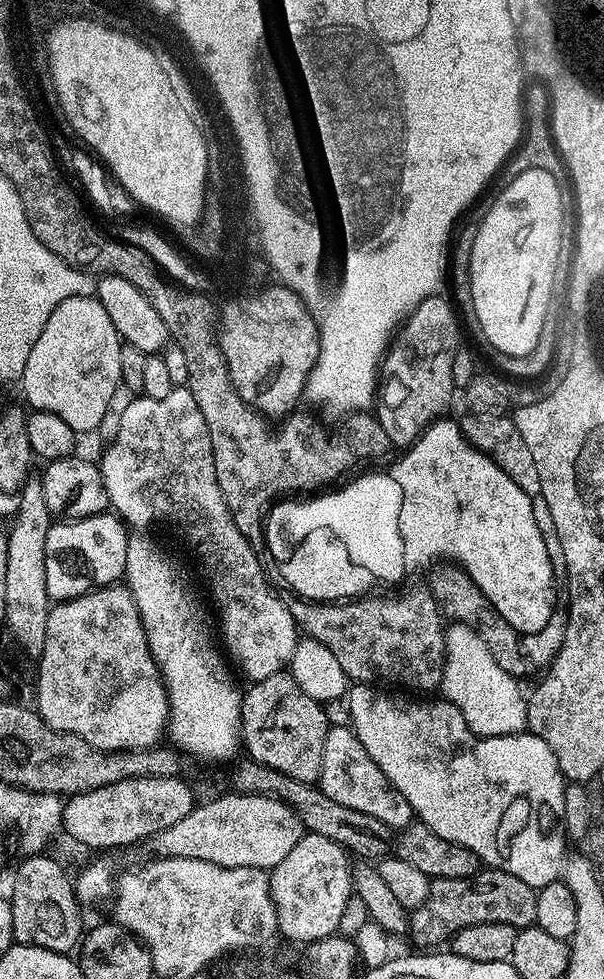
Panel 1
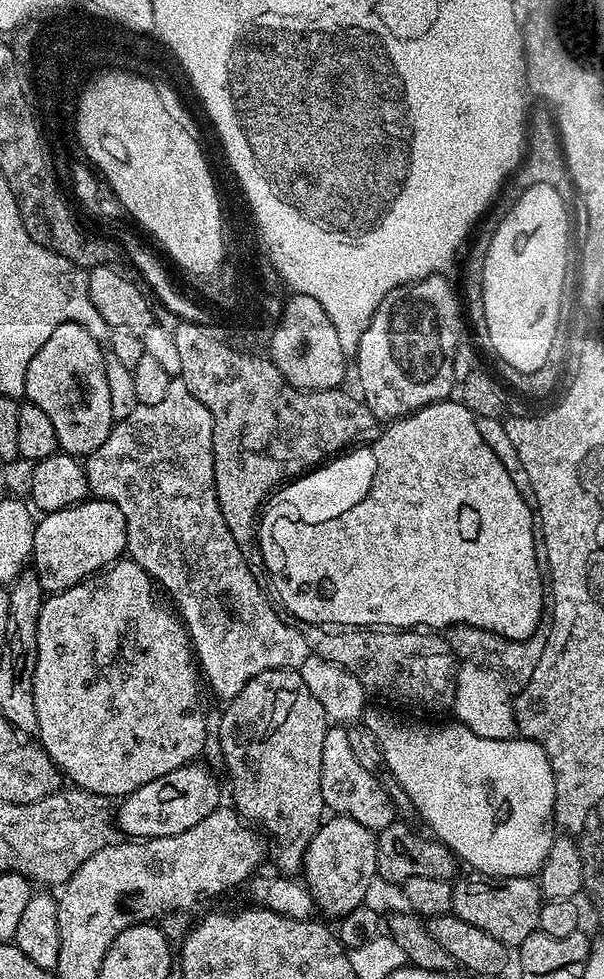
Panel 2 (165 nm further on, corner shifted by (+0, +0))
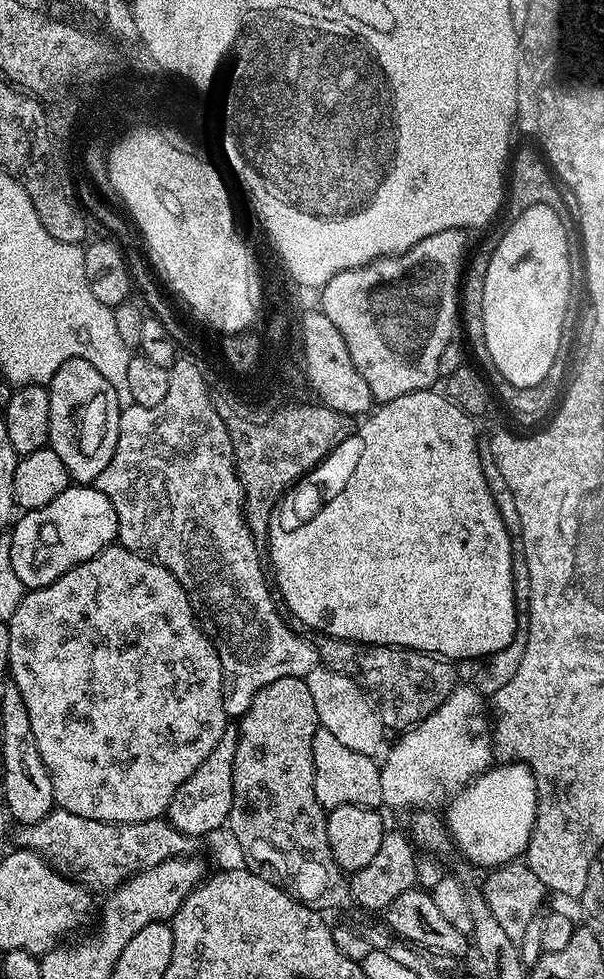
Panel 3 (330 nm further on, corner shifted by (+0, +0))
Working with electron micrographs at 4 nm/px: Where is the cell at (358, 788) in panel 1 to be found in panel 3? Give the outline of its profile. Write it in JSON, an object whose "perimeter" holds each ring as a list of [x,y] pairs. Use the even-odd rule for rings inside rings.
{"perimeter":[[[317,728],[312,743],[314,754],[314,794],[325,810],[338,806],[362,806],[379,809],[384,804],[382,798],[382,778],[380,764],[373,757],[349,750],[343,742],[338,742],[334,734],[325,728]]]}

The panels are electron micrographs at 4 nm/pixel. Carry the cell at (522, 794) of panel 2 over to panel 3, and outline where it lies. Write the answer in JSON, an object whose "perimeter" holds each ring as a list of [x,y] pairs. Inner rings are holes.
{"perimeter":[[[497,763],[447,801],[446,823],[452,843],[483,870],[519,861],[528,849],[536,821],[536,778],[525,764]]]}

